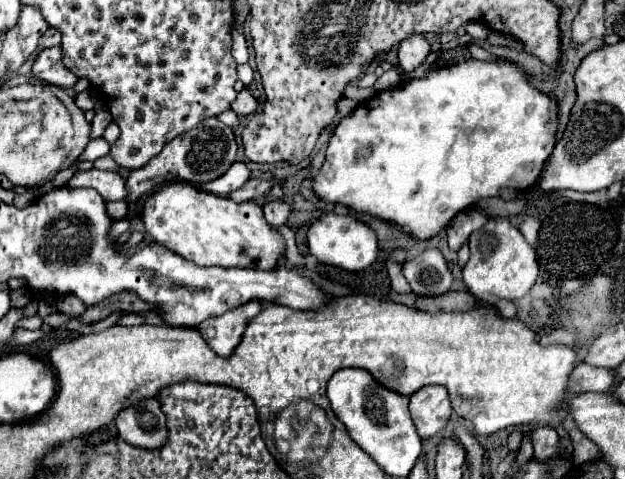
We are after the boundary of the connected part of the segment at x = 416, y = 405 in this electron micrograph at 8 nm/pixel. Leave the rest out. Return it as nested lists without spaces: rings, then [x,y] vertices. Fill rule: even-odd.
[[[428,385],[410,397],[410,413],[414,427],[422,439],[434,437],[442,427],[446,427],[452,407],[448,391],[440,385]]]

